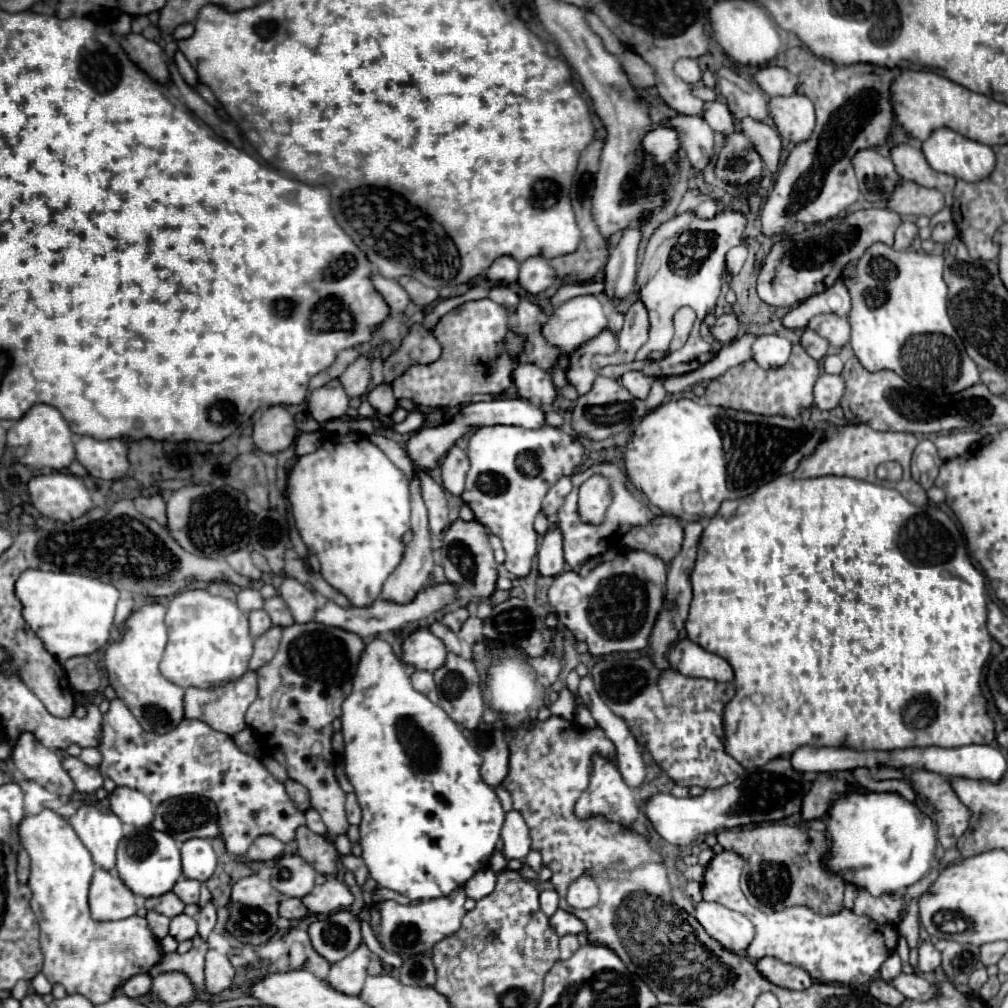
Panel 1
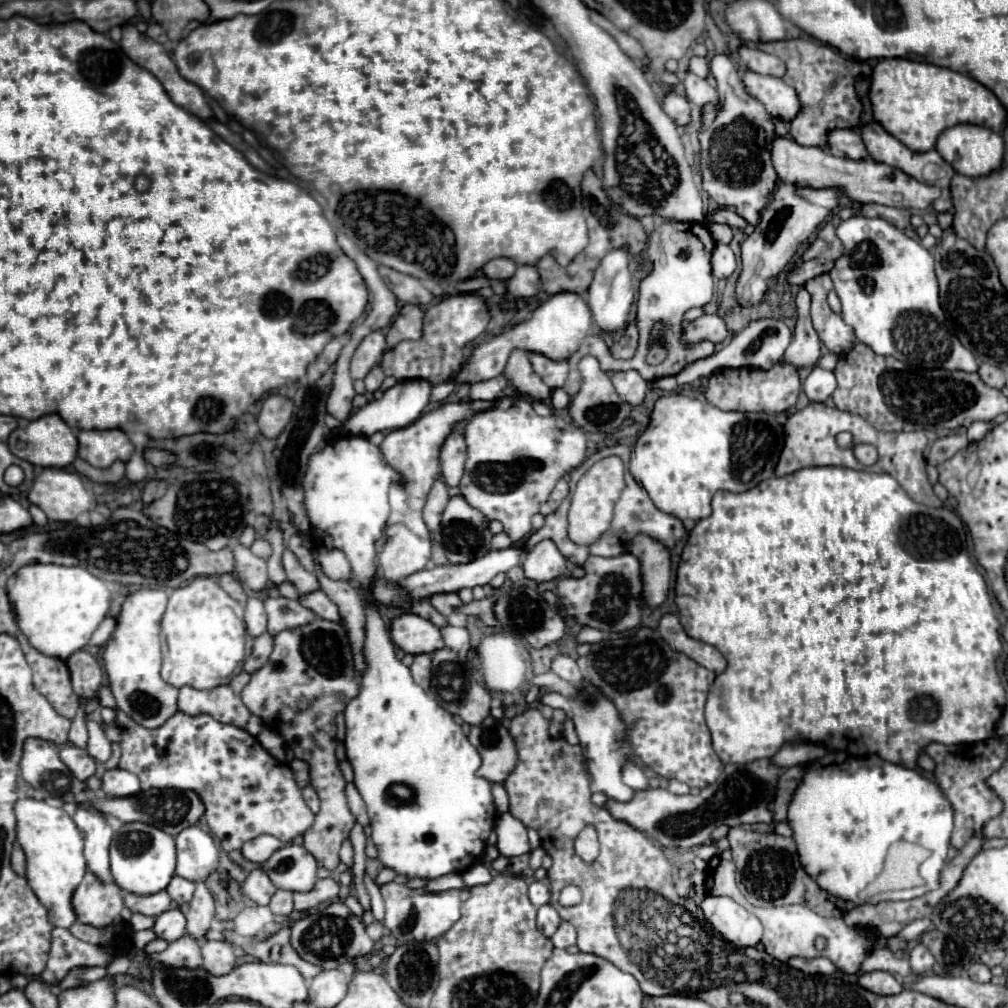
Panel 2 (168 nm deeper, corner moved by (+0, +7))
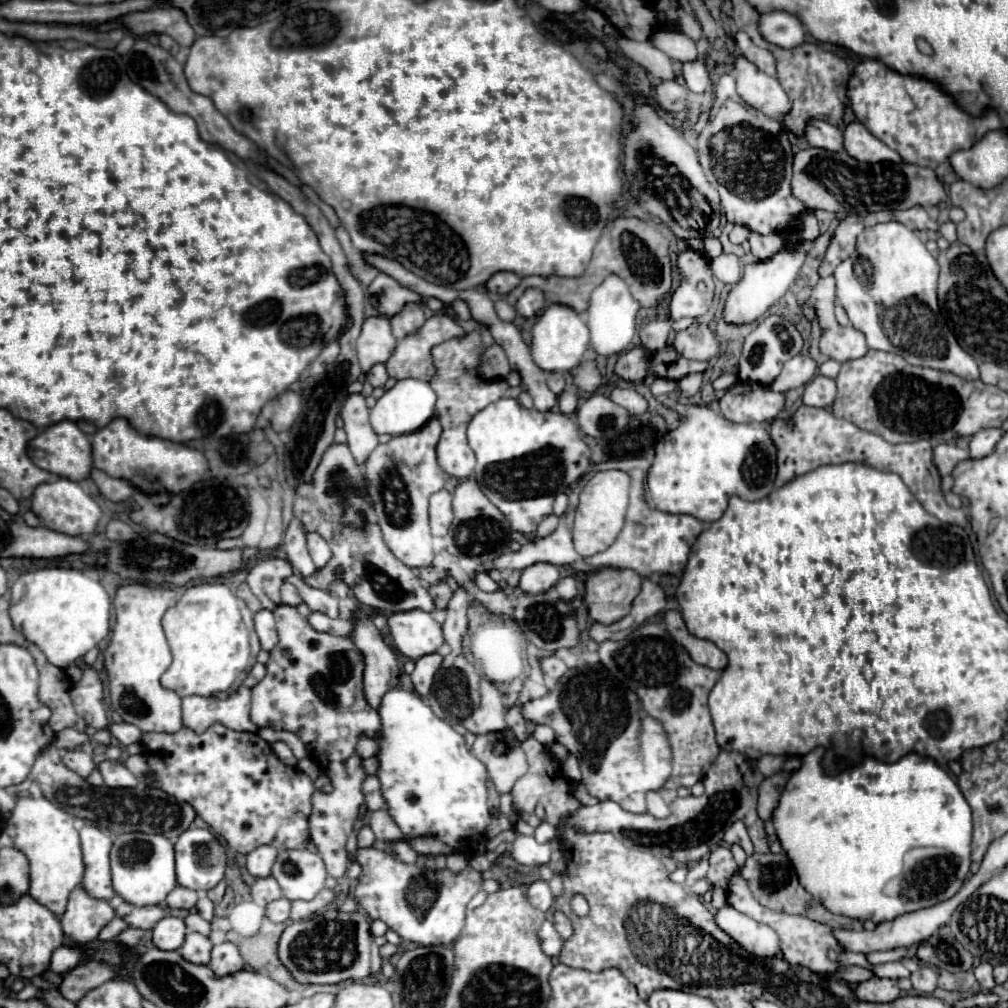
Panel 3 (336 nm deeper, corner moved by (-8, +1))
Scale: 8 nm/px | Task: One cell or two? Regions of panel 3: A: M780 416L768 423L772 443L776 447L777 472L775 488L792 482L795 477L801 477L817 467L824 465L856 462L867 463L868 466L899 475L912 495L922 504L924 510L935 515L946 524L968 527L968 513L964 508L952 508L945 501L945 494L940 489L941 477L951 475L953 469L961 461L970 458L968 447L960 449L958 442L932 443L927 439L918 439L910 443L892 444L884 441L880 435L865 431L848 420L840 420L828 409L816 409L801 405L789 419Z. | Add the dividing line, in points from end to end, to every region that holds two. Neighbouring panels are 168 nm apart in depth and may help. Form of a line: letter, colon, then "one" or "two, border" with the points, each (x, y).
A: two, border (934, 444), (932, 446), (932, 459), (941, 476)

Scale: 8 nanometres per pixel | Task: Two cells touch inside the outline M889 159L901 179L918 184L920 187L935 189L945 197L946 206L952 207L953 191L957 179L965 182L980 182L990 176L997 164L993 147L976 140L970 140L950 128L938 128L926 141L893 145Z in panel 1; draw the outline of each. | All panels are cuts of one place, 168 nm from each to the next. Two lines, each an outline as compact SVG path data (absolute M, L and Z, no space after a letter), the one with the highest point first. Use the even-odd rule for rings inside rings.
M938 128L920 145L924 156L927 157L928 164L936 172L947 173L949 176L955 176L956 179L965 182L980 182L980 180L988 178L997 164L993 147L970 140L950 128Z
M918 142L893 145L889 159L901 179L916 183L920 187L939 191L945 197L946 206L954 206L953 191L955 191L956 177L936 172L928 164L927 157L924 156Z

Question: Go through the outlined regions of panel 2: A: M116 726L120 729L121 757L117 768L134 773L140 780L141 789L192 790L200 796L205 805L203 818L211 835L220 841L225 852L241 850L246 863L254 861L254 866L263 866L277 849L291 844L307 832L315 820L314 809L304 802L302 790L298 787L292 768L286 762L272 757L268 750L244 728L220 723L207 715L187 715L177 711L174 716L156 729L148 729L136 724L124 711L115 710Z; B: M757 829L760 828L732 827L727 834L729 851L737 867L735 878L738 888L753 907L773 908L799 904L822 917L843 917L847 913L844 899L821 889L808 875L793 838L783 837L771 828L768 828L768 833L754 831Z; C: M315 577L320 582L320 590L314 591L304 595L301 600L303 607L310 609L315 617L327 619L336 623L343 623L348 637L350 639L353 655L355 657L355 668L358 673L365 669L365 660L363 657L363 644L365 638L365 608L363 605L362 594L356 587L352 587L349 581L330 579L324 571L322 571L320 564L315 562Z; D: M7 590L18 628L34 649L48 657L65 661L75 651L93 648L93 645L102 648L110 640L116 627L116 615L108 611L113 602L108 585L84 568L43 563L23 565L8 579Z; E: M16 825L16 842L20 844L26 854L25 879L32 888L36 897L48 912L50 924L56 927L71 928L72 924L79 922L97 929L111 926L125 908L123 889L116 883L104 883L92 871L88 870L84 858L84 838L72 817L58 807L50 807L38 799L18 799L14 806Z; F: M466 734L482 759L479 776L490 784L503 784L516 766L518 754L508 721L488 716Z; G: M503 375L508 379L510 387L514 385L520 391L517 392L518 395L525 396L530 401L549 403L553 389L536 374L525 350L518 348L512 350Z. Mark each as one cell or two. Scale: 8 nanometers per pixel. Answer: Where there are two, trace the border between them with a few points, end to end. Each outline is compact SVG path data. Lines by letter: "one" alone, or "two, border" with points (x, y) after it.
A: two, border (285, 843), (271, 834), (262, 833), (248, 840), (241, 849)
B: one
C: two, border (320, 590), (336, 606), (343, 622)
D: two, border (110, 614), (91, 635), (88, 642), (89, 646)
E: two, border (88, 870), (75, 888), (71, 899), (77, 921)
F: one
G: one

